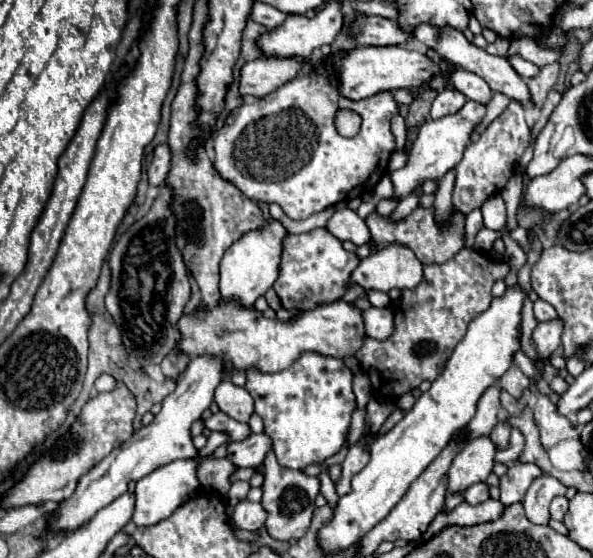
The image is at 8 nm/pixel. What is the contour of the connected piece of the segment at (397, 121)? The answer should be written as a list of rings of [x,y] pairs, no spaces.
[[[395,115],[395,117],[393,117],[393,121],[391,121],[391,131],[393,131],[395,143],[397,143],[395,149],[401,149],[401,147],[405,145],[405,135],[407,135],[407,131],[405,131],[405,119],[403,119],[401,115]]]

